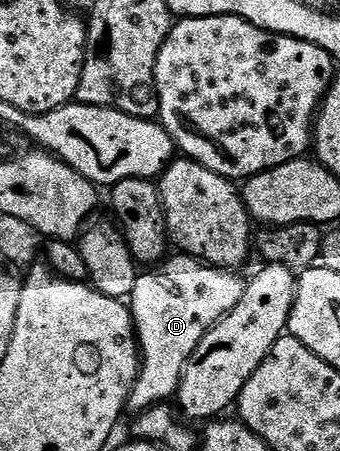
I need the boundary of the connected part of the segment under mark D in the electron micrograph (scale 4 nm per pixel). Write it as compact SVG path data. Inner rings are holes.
M168 256L162 263L140 272L137 287L133 287L129 298L131 318L135 321L135 336L139 338L141 354L139 378L136 379L131 397L127 400L127 409L135 415L160 403L170 402L178 394L183 372L187 370L189 359L193 351L197 351L201 339L205 339L210 329L222 317L229 315L229 311L233 311L237 303L241 303L245 281L238 277L238 272L216 269L215 266L200 261L198 257L175 256L179 257Z

